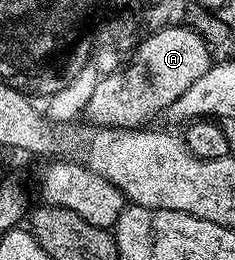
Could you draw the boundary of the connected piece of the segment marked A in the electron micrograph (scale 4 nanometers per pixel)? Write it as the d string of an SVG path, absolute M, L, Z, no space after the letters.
M169 25L166 29L156 29L139 42L136 58L102 80L94 88L86 110L96 127L105 129L139 129L147 126L151 117L163 114L191 83L196 73L206 74L214 57L203 37L191 27Z

